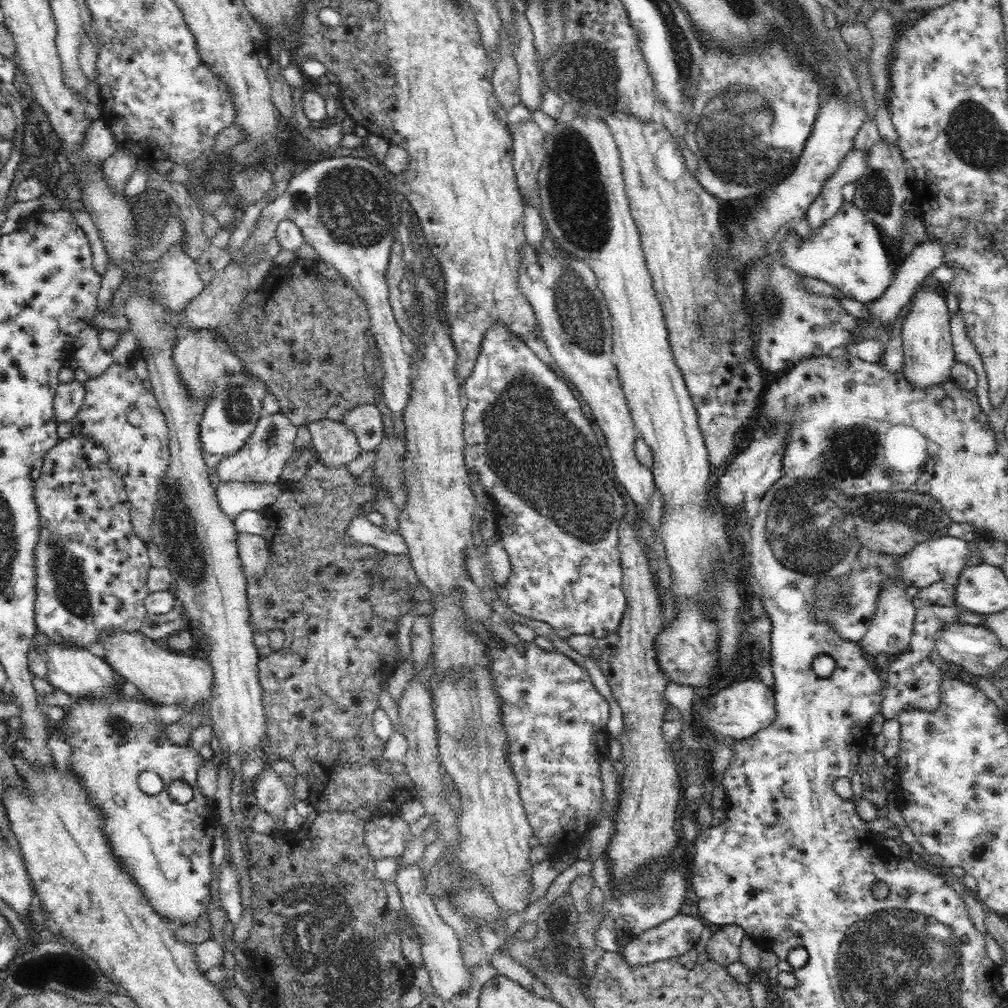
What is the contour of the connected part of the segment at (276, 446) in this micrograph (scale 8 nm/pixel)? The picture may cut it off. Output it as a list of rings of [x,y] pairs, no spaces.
[[[272,414],[268,418],[260,418],[246,444],[237,453],[222,459],[213,473],[216,471],[217,480],[224,482],[279,483],[284,465],[294,450],[296,436],[297,426],[284,414]]]

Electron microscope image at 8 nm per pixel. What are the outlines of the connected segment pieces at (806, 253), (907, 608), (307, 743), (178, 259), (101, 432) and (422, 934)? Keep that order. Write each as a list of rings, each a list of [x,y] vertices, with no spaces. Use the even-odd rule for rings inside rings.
[[[844,201],[832,218],[825,220],[819,227],[812,227],[807,238],[798,236],[793,229],[782,234],[781,239],[776,241],[777,247],[771,250],[771,256],[793,273],[822,279],[845,297],[867,303],[884,294],[893,281],[896,269],[886,258],[881,234],[882,230],[865,211],[853,201]]]
[[[877,554],[878,566],[884,567],[891,571],[895,564],[895,586],[894,588],[884,588],[882,596],[879,597],[879,605],[875,612],[871,626],[866,635],[859,641],[862,647],[864,657],[874,659],[878,654],[887,654],[890,658],[898,656],[908,650],[911,646],[913,636],[913,625],[916,619],[917,609],[912,602],[911,592],[906,590],[899,582],[899,562],[903,559],[903,555]]]
[[[315,459],[310,463],[304,478],[298,482],[287,482],[281,484],[281,493],[277,501],[264,508],[265,517],[268,519],[268,528],[264,530],[268,550],[270,551],[270,562],[268,562],[265,573],[257,579],[249,578],[247,583],[248,602],[251,603],[251,621],[254,629],[262,632],[280,630],[286,636],[285,642],[278,651],[272,651],[270,656],[262,656],[258,661],[258,675],[263,698],[263,711],[265,714],[266,746],[264,756],[266,756],[267,766],[278,761],[292,763],[297,769],[297,774],[306,774],[309,778],[311,800],[315,806],[317,814],[338,812],[356,813],[359,809],[369,809],[373,814],[400,814],[400,809],[404,802],[408,800],[419,800],[422,797],[422,790],[416,789],[416,783],[412,780],[411,774],[407,771],[407,766],[402,762],[390,762],[383,756],[385,742],[375,733],[372,727],[373,712],[379,707],[379,694],[386,679],[383,680],[384,666],[388,662],[398,660],[396,646],[398,646],[398,622],[400,618],[385,620],[374,612],[372,603],[368,596],[372,590],[372,570],[374,566],[382,560],[384,553],[379,547],[368,545],[368,543],[352,542],[347,534],[348,526],[352,516],[366,504],[366,502],[376,502],[379,498],[380,486],[366,484],[358,486],[356,476],[347,469],[347,465],[341,467],[328,466],[323,460]]]
[[[182,242],[169,247],[162,258],[156,261],[154,280],[150,282],[150,290],[158,296],[160,303],[166,303],[174,312],[184,311],[188,302],[196,298],[205,284],[201,281],[194,259],[185,251]]]
[[[111,364],[104,374],[83,382],[85,397],[80,412],[71,418],[72,430],[90,435],[102,443],[110,455],[116,473],[124,479],[131,502],[131,521],[136,534],[144,542],[152,542],[151,526],[158,498],[159,480],[165,475],[169,461],[168,425],[160,411],[155,394],[144,387],[134,367]],[[136,407],[142,421],[139,426],[128,422],[130,408]]]
[[[400,861],[395,884],[404,904],[405,914],[411,918],[411,924],[419,934],[423,966],[430,973],[430,983],[436,989],[438,997],[445,1002],[466,992],[470,988],[472,979],[469,970],[465,967],[456,933],[443,921],[437,913],[437,908],[434,907],[433,898],[424,891],[426,885],[420,866],[416,864],[410,866]]]

